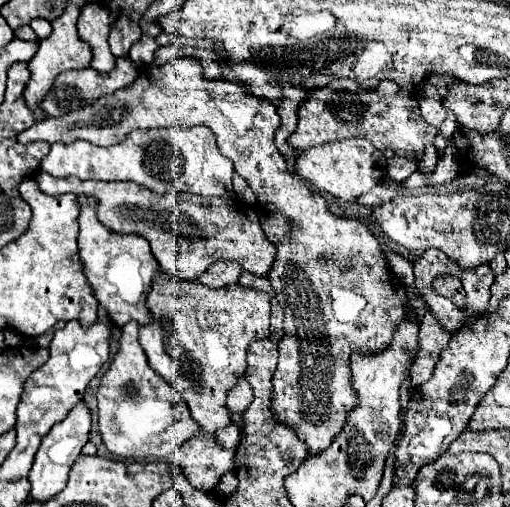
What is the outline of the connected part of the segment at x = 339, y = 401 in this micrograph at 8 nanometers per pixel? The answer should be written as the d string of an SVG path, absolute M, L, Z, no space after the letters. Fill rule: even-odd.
M179 56L161 66L145 68L129 88L107 94L97 100L97 104L73 110L59 118L45 118L43 122L35 122L31 128L21 132L17 140L21 140L23 144L35 140L45 140L49 144L87 140L97 146L113 146L119 144L133 128L167 128L193 124L205 124L215 132L221 154L233 160L235 172L241 174L255 192L261 228L277 248L277 256L271 264L267 280L271 282L275 298L285 312L285 336L279 342L279 364L273 374L271 412L275 422L293 428L297 438L309 446L309 456L317 456L333 442L337 432L341 432L349 408L357 404L357 398L349 388L349 354L353 350L373 352L387 348L387 344L391 344L393 326L405 312L407 296L401 282L391 282L391 272L387 270L383 250L369 234L365 224L353 218L331 214L325 198L315 192L313 186L297 180L289 172L285 158L279 156L279 150L273 144L273 134L281 124L281 116L277 114L273 102L245 90L229 94L227 80L205 78L203 66L195 56Z

